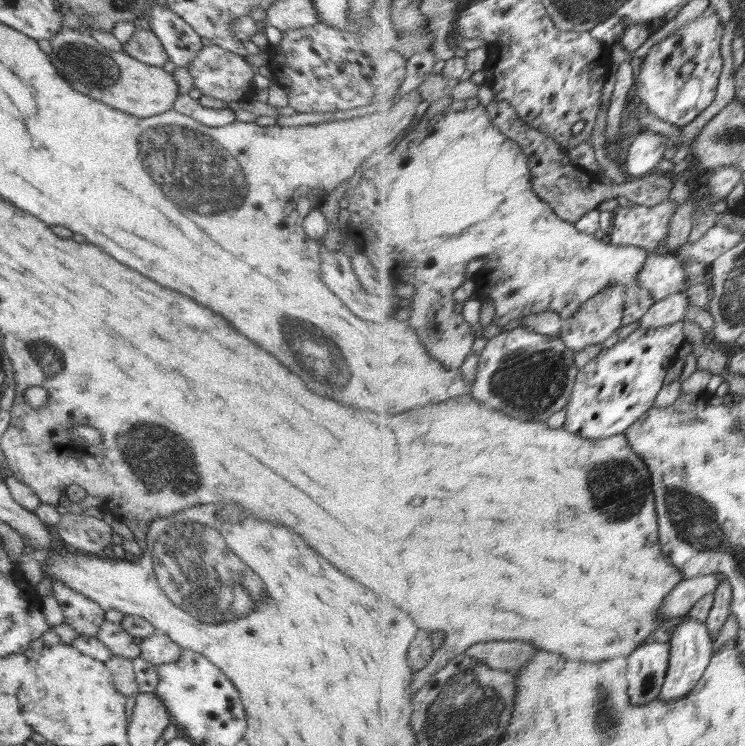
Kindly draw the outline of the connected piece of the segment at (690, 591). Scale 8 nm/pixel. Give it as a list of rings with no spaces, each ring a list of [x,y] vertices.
[[[718,574],[702,575],[690,580],[686,579],[664,601],[661,614],[659,614],[659,621],[677,621],[689,614],[708,595],[716,595],[716,591],[720,587],[719,580],[721,578]]]

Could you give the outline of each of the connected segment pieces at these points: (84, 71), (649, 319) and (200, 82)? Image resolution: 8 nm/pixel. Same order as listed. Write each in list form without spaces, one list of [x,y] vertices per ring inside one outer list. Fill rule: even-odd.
[[[62,28],[52,37],[50,44],[52,53],[48,56],[58,74],[74,90],[102,101],[114,110],[137,118],[149,118],[171,110],[179,95],[174,77],[162,67],[144,64],[124,51],[106,50],[89,33],[82,34],[73,28]]]
[[[680,289],[657,302],[640,320],[640,327],[645,329],[660,328],[685,320],[691,307],[691,298],[686,289]]]
[[[217,45],[202,47],[189,64],[189,72],[194,79],[194,88],[198,88],[205,96],[212,96],[224,102],[239,102],[253,100],[253,83],[255,68],[246,61],[245,57],[238,56]]]

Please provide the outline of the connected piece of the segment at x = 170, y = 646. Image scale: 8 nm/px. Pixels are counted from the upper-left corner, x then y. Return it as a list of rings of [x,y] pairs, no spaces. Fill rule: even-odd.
[[[156,630],[140,642],[140,657],[148,662],[159,664],[174,662],[180,658],[182,649],[167,634]]]

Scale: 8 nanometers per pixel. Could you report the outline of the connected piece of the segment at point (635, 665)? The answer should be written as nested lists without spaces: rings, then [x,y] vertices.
[[[648,642],[629,657],[631,701],[646,706],[661,698],[671,669],[671,644]]]

